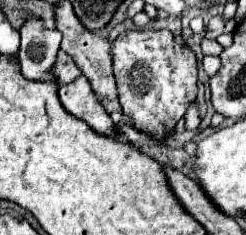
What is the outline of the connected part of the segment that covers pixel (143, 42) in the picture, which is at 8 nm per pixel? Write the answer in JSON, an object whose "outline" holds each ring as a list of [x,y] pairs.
{"outline":[[[169,30],[123,32],[111,46],[117,98],[129,124],[145,132],[153,142],[165,140],[167,132],[185,116],[197,96],[197,60],[189,46],[175,42]]]}

